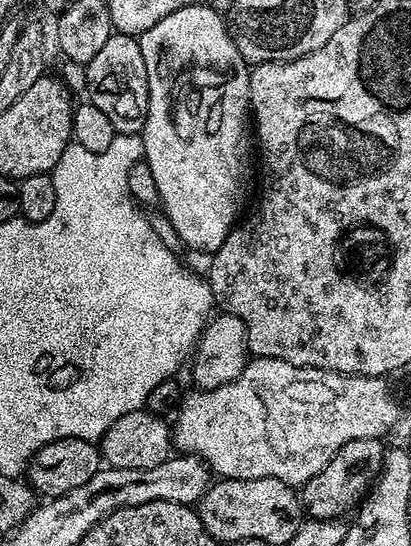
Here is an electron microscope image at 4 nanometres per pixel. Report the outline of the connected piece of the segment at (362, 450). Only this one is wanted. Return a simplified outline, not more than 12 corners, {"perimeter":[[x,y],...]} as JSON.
{"perimeter":[[381,438],[343,444],[299,493],[313,520],[344,519],[377,481]]}

